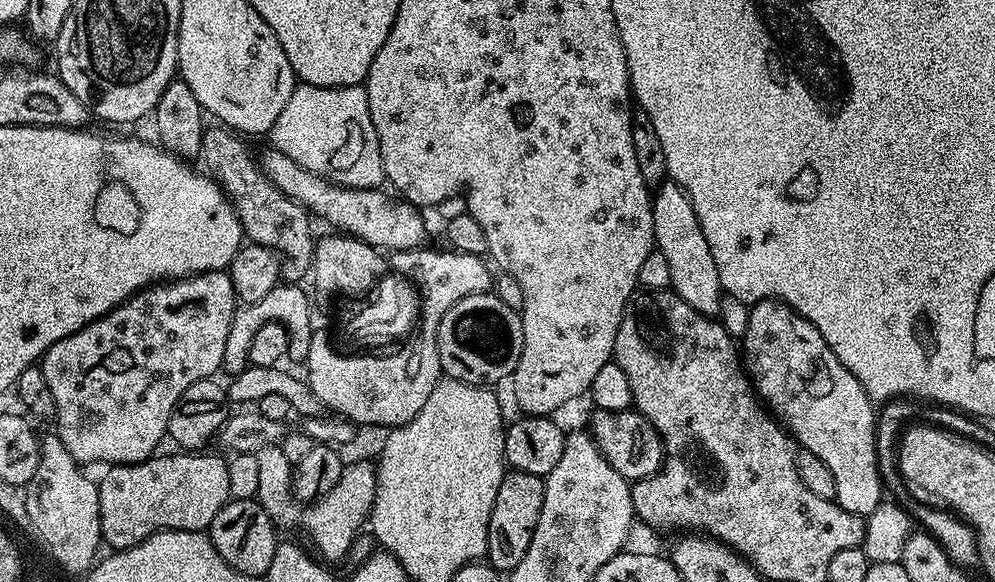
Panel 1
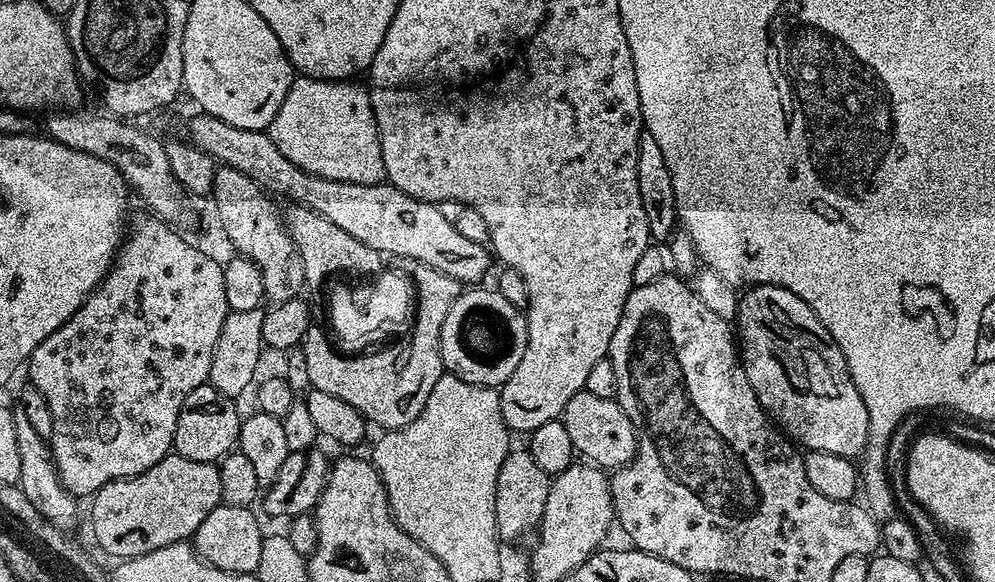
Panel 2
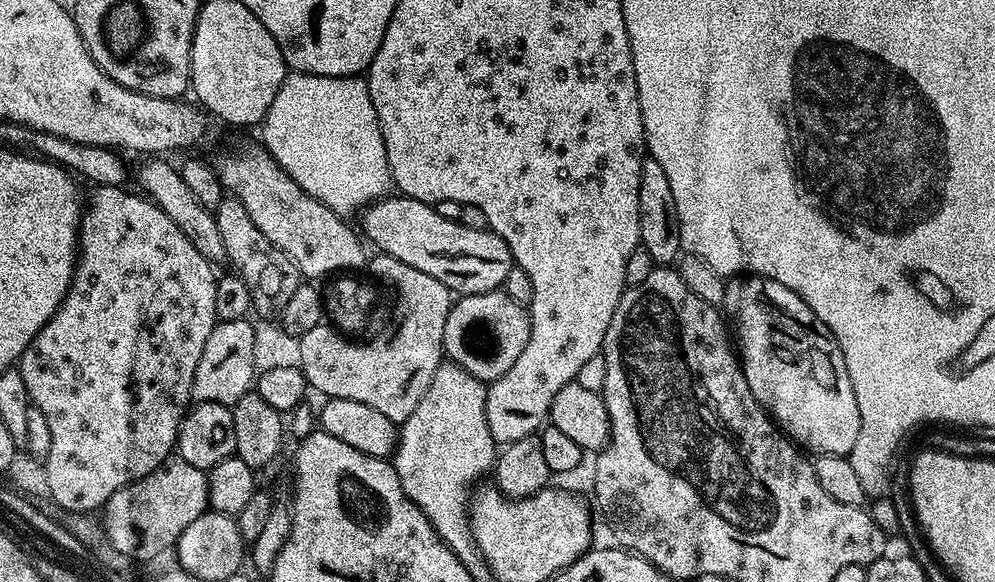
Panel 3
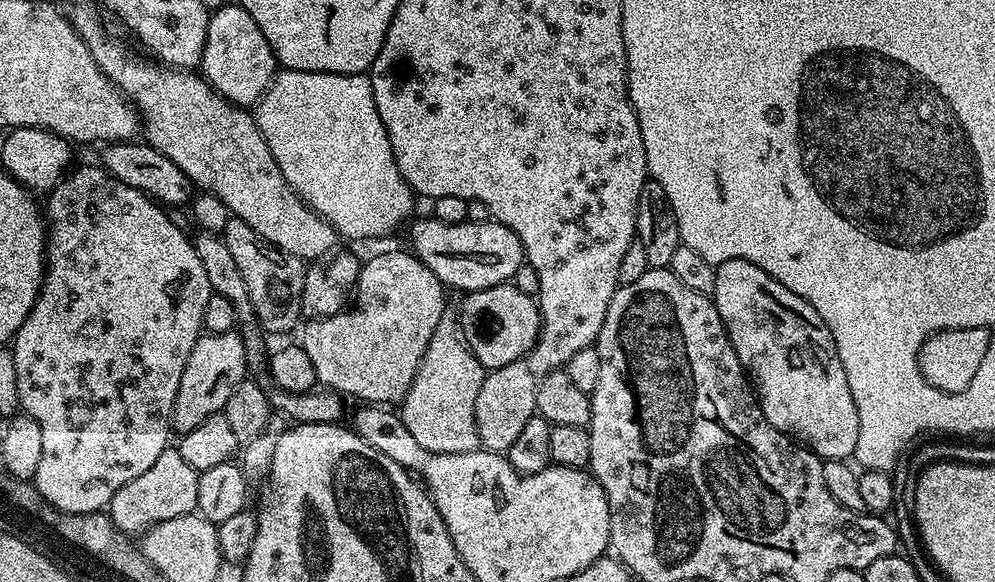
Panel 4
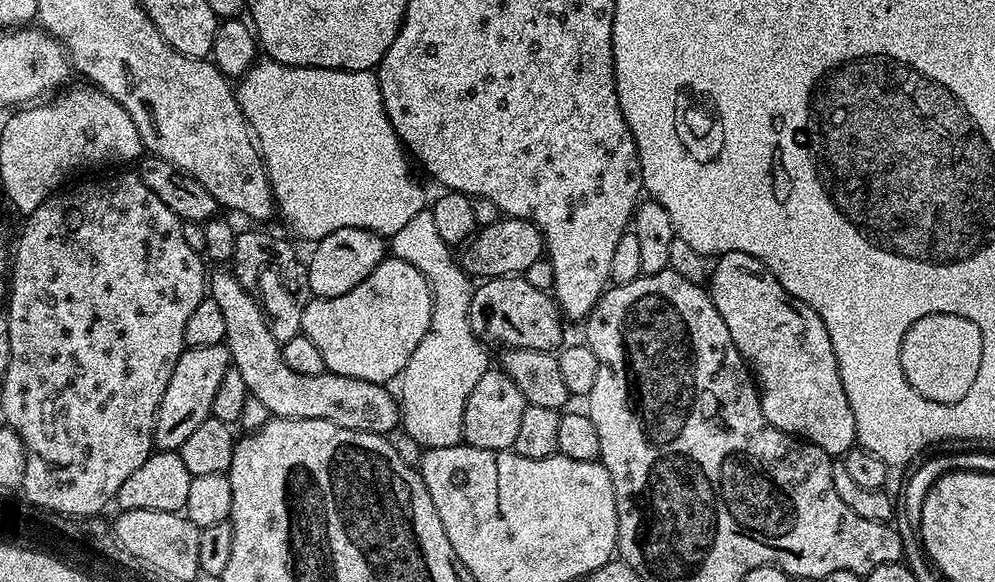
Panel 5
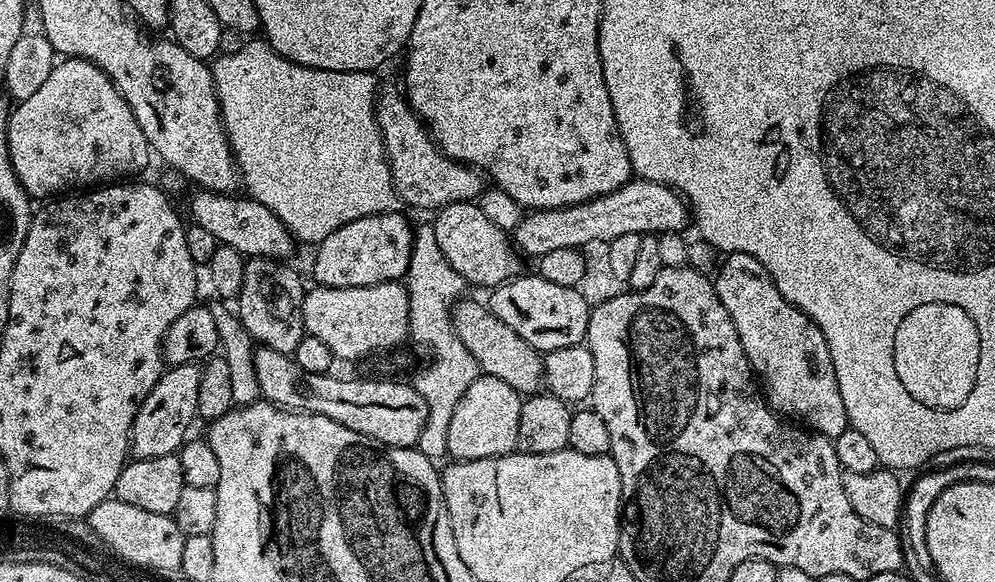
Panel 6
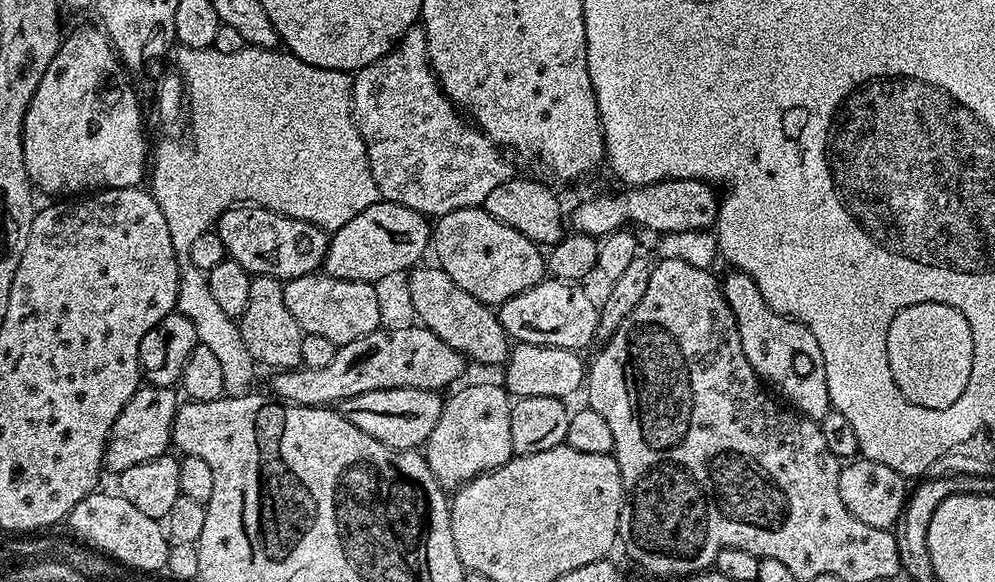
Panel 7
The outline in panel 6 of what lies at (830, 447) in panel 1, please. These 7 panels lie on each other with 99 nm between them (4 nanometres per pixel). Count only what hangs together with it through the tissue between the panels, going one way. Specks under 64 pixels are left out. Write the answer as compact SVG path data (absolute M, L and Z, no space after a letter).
M729 252L719 261L714 283L722 306L726 306L726 314L730 314L730 322L734 322L734 330L738 330L748 365L762 385L762 395L767 400L768 407L781 417L791 418L805 429L820 432L829 438L835 438L842 434L842 430L849 428L846 406L842 402L838 378L834 374L834 362L830 358L830 346L826 346L822 330L818 330L818 326L806 313L782 298L766 266L762 266L758 258L750 258L750 254Z

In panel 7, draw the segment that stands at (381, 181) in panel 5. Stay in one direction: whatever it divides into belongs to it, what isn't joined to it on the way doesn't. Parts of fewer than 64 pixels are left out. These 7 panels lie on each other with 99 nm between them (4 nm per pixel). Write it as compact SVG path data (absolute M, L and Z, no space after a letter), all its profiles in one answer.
M245 46L238 54L222 54L217 48L186 48L177 47L176 64L178 75L184 85L186 100L189 104L188 111L192 114L192 144L179 144L172 140L164 144L156 152L156 173L152 176L151 191L160 204L162 214L166 218L166 226L170 226L172 244L180 244L180 248L188 248L203 232L213 227L214 221L233 206L244 206L251 202L253 205L270 208L274 212L281 212L284 216L293 216L316 224L325 230L335 230L350 222L362 210L381 199L379 190L376 189L374 174L368 161L368 147L356 128L352 119L352 76L347 72L335 72L329 68L310 66L293 56L287 50L273 50L271 48L253 48Z

